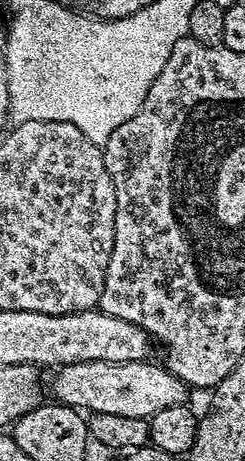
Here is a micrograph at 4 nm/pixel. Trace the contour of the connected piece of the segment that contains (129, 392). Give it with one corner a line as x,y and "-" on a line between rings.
154,360
145,362
77,362
63,366
58,374
48,382
48,390
54,393
53,401
64,406
73,406
90,414
107,414
108,416
132,416
149,420
160,408
172,408
187,401
188,387
172,373
169,368
157,366

